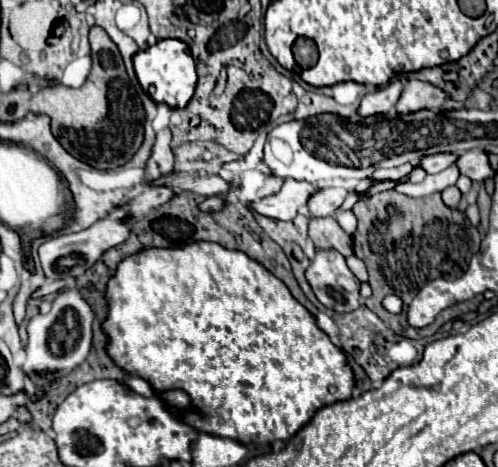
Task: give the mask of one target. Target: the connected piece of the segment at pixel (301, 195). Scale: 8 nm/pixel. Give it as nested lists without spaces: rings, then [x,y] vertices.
[[[288,178],[284,180],[280,192],[266,196],[262,200],[254,200],[250,202],[250,206],[254,212],[262,216],[276,218],[276,220],[292,220],[298,214],[298,208],[308,202],[314,190],[318,188],[312,186],[310,182],[294,182],[292,178]]]

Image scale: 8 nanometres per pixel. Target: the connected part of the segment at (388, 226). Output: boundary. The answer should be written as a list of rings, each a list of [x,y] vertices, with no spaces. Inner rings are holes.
[[[396,190],[380,192],[370,200],[356,202],[354,214],[358,218],[358,230],[354,232],[354,254],[366,264],[370,274],[372,296],[364,304],[374,310],[390,328],[406,338],[432,336],[432,328],[414,328],[406,320],[406,308],[418,294],[418,290],[432,278],[454,280],[460,278],[470,264],[472,254],[480,250],[480,232],[470,224],[464,212],[448,208],[440,194],[424,198],[410,198]],[[386,294],[398,294],[404,300],[402,314],[394,316],[384,310],[382,298]]]

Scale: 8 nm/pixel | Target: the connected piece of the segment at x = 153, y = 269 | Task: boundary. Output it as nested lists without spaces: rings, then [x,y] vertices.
[[[196,242],[178,250],[144,250],[142,254],[134,254],[134,258],[126,258],[126,262],[118,264],[114,278],[106,286],[106,294],[108,294],[108,306],[110,306],[108,318],[106,318],[106,334],[110,334],[108,354],[126,372],[146,378],[156,392],[172,390],[172,388],[180,388],[188,392],[188,396],[192,398],[192,406],[198,412],[198,414],[192,412],[188,416],[188,422],[200,432],[220,436],[220,438],[230,438],[240,444],[258,444],[258,446],[272,444],[274,440],[288,440],[290,436],[294,436],[304,424],[310,422],[310,418],[320,408],[352,398],[352,388],[356,382],[344,352],[330,342],[328,334],[324,334],[318,328],[314,316],[290,294],[290,290],[282,280],[278,280],[262,264],[254,262],[240,250],[226,250],[214,242]]]

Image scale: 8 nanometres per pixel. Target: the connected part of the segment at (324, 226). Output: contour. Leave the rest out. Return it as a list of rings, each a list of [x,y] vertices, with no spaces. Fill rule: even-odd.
[[[332,216],[310,218],[308,234],[310,234],[310,238],[318,250],[334,248],[342,256],[352,256],[352,240]]]

